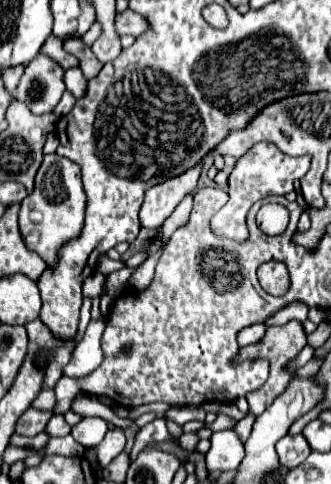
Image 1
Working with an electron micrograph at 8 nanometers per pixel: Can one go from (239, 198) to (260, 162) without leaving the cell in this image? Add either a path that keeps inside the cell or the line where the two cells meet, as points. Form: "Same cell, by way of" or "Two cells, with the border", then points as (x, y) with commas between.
Same cell, by way of (247, 182)

